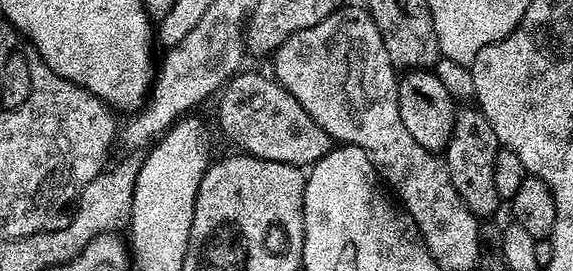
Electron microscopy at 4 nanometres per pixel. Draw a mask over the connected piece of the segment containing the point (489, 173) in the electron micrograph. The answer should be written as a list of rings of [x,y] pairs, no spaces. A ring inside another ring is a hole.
[[[476,108],[458,109],[454,116],[454,130],[448,146],[443,151],[443,161],[449,170],[451,184],[455,184],[455,192],[467,204],[471,213],[478,219],[485,220],[503,205],[503,199],[495,188],[495,162],[499,143],[495,136],[495,128],[491,128],[491,120],[483,116]]]

